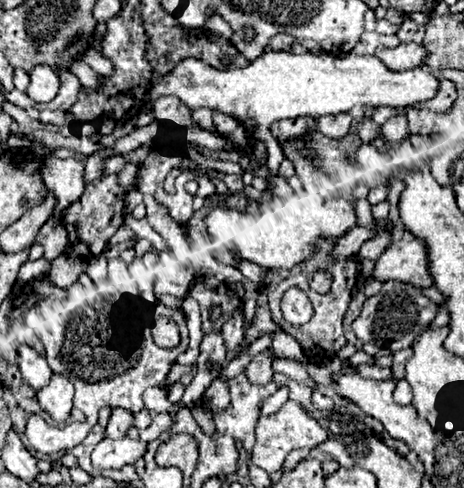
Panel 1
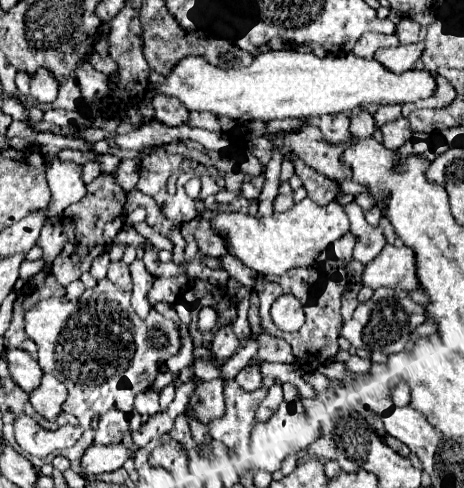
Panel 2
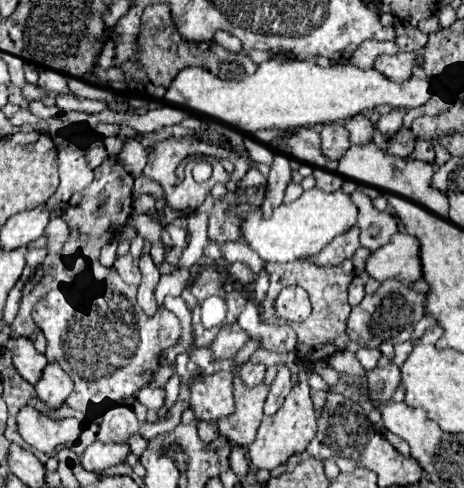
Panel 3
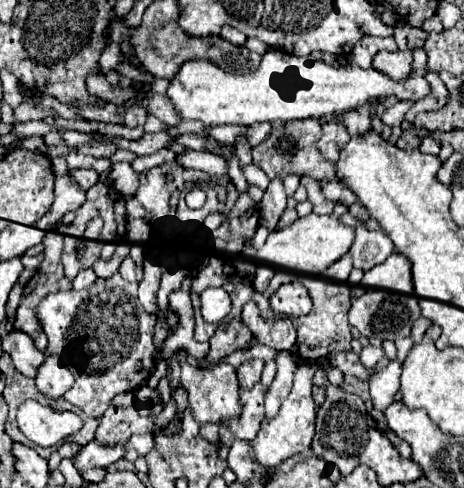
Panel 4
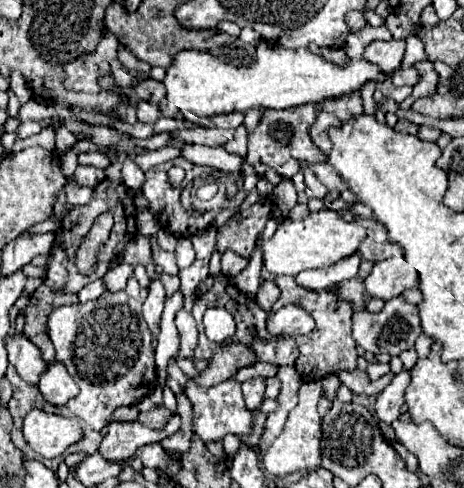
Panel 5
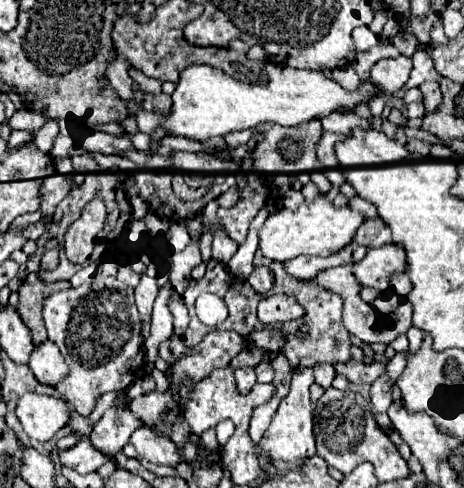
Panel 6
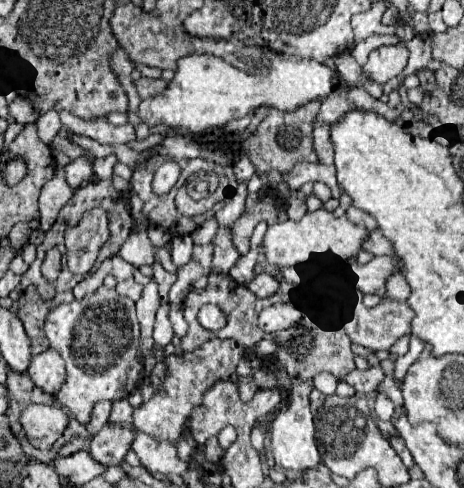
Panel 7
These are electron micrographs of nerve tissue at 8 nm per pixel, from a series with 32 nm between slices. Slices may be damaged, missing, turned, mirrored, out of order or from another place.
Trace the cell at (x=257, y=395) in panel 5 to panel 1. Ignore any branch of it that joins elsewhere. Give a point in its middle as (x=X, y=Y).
(x=259, y=373)

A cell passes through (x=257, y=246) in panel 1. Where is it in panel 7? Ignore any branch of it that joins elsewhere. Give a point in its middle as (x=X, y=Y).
(x=319, y=238)

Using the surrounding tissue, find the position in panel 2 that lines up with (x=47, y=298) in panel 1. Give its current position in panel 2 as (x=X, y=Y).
(x=47, y=297)

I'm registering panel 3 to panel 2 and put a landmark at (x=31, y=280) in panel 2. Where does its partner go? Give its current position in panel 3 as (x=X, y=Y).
(x=38, y=269)

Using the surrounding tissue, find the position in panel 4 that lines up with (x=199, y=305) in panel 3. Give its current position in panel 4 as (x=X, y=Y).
(x=201, y=296)

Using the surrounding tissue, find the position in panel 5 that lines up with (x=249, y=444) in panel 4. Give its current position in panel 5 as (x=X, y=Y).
(x=254, y=456)

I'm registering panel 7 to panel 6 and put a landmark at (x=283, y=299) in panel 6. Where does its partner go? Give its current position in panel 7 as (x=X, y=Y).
(x=284, y=306)

